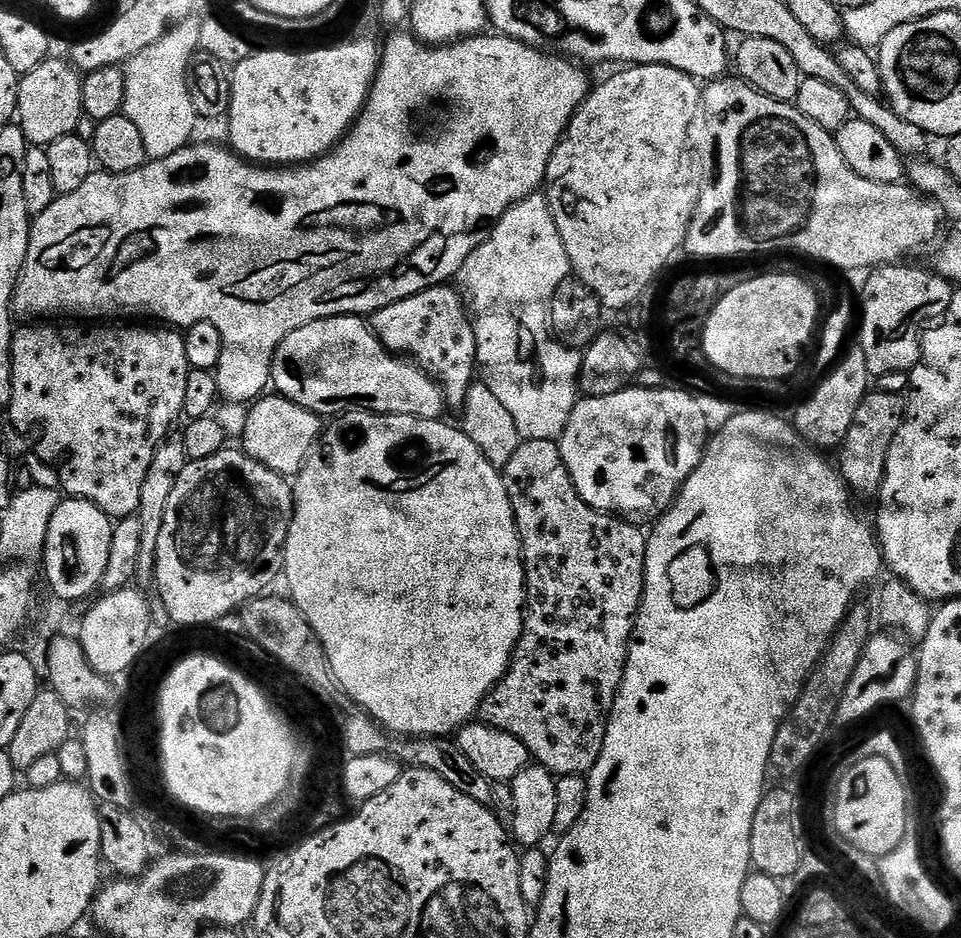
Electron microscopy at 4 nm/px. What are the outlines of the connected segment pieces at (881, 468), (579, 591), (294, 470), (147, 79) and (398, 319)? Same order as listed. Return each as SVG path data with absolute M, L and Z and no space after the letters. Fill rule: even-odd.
M869 390L862 398L862 402L858 402L858 410L854 410L850 430L846 430L846 438L838 449L839 474L844 483L848 485L848 491L857 497L875 497L879 493L884 481L890 442L894 442L894 434L898 434L902 426L905 411L905 397L895 392Z
M526 440L521 442L510 460L502 469L504 485L512 499L512 509L516 515L516 529L520 535L520 552L524 556L524 586L526 589L526 611L524 613L524 633L521 634L512 661L506 675L492 687L490 694L480 703L479 719L491 728L514 734L522 746L526 746L529 757L539 767L546 769L553 776L584 776L592 771L594 762L598 762L602 742L606 738L608 716L612 713L612 703L624 677L624 667L628 657L628 643L632 629L636 626L636 616L640 612L640 599L644 593L644 563L646 562L645 533L639 532L635 523L615 514L599 512L591 508L576 493L574 482L564 465L560 445L556 440Z
M279 394L261 396L247 409L247 413L246 426L242 435L243 452L250 458L262 462L262 466L274 470L280 476L295 478L299 474L301 466L308 461L308 455L312 453L312 449L316 447L316 441L320 439L322 417L316 412L311 412L294 402L290 402L286 397Z
M194 18L176 24L153 46L140 51L123 65L126 94L122 114L141 131L142 142L151 160L169 157L187 147L198 123L193 103L190 102L188 68L200 48L196 36L199 25L200 22Z
M439 284L410 298L402 298L402 302L394 302L372 313L370 327L383 348L411 360L443 388L444 403L449 409L463 409L468 388L474 383L472 375L477 375L478 365L472 317L463 295L455 287Z

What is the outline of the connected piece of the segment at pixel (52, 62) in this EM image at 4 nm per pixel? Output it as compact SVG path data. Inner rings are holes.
M49 58L44 60L37 68L23 73L20 78L18 90L18 110L16 120L19 123L22 134L26 134L29 145L47 146L58 142L58 138L70 136L75 133L81 117L84 116L82 106L82 76L67 60L63 58Z

